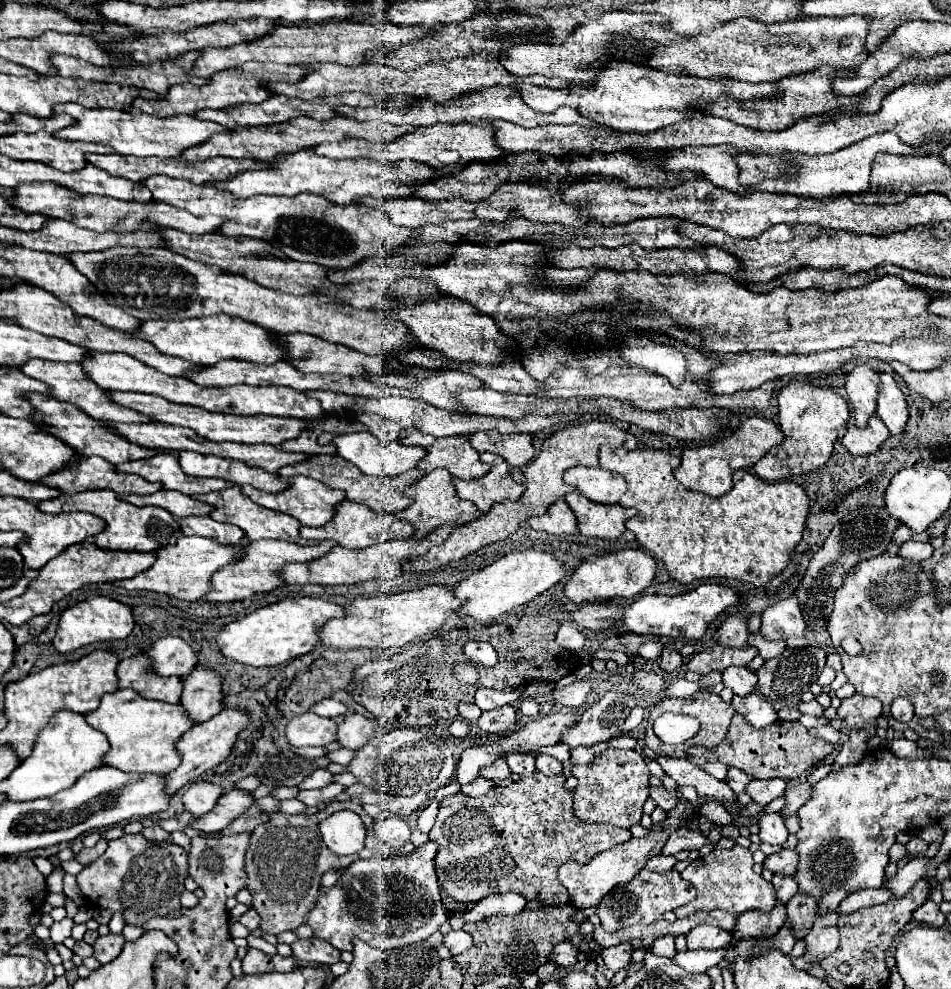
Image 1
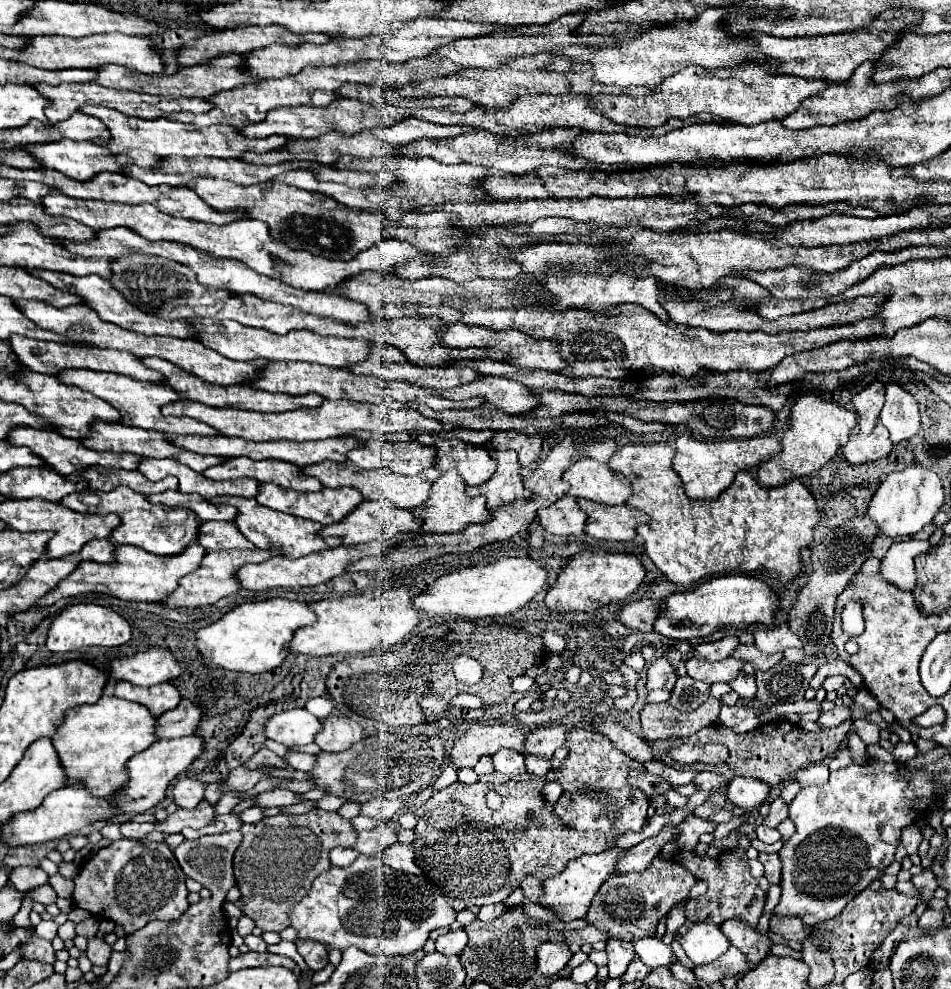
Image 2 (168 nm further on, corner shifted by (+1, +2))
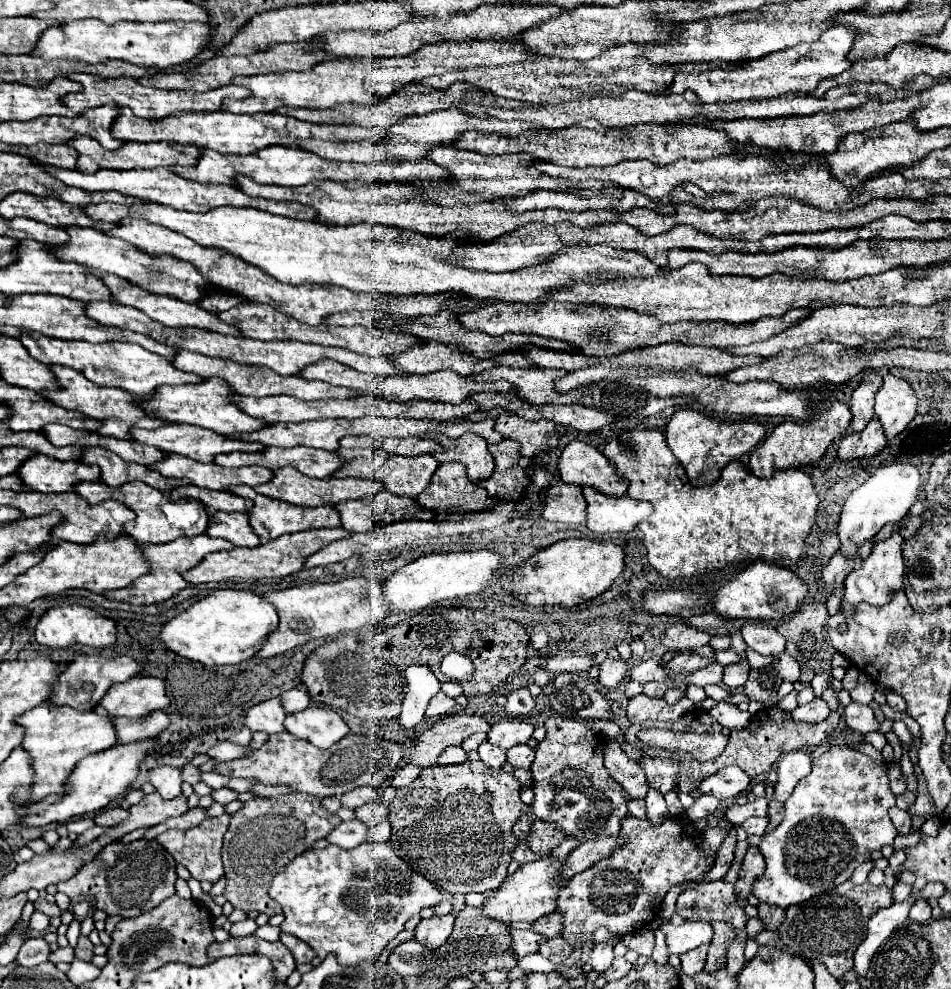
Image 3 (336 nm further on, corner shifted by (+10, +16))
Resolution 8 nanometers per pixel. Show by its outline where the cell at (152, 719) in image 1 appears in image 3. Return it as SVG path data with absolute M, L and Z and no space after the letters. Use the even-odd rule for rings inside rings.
M41 704L17 716L13 722L25 730L21 748L27 750L27 754L31 756L33 782L31 782L29 800L43 800L49 794L61 794L65 776L69 776L77 760L83 760L89 754L107 750L115 746L115 740L117 740L113 732L113 724L111 724L113 718L99 716L97 710L77 712L73 708L57 708L51 704Z

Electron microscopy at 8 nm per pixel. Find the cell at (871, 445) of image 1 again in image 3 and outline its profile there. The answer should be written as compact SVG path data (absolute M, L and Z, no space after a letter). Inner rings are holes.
M873 418L863 432L851 432L841 438L839 444L839 458L841 460L855 460L855 458L871 458L877 452L881 452L887 444L887 438L883 434L881 422Z

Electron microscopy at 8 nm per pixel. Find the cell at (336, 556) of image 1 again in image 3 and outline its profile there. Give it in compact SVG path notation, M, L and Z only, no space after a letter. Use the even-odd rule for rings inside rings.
M323 528L323 530L313 530L313 532L295 532L295 534L283 534L267 544L261 544L257 548L233 548L233 550L223 550L223 552L213 552L203 558L201 564L191 568L189 572L183 572L185 580L193 586L201 582L223 582L231 578L243 578L243 580L259 580L259 578L283 578L289 576L297 570L303 568L303 562L307 556L315 554L319 548L341 540L349 536L345 528Z

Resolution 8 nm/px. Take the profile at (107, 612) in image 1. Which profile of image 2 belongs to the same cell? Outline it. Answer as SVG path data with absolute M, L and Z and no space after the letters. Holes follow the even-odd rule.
M74 604L60 612L48 630L46 648L50 652L74 652L86 646L122 646L130 640L132 626L120 614L98 604Z

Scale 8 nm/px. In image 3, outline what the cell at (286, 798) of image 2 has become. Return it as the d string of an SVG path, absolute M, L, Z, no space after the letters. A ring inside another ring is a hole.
M219 788L219 790L213 790L211 792L211 798L215 802L219 802L219 804L229 804L229 802L233 802L237 798L237 792L227 790L227 788Z

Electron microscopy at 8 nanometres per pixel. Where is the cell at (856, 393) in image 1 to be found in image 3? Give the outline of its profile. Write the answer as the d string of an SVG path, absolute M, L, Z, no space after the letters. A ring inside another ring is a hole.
M869 372L863 382L855 388L853 396L851 396L851 428L853 432L861 432L867 422L873 418L873 402L875 402L875 394L881 388L883 378L877 372Z

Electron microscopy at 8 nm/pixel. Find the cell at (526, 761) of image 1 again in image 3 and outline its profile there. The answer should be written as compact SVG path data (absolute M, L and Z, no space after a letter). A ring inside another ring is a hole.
M485 740L479 746L479 760L489 768L501 768L505 764L505 752L495 744L491 744L489 740Z

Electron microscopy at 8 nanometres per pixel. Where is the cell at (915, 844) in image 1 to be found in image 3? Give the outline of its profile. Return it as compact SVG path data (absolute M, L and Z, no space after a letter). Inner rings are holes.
M893 806L893 808L889 808L889 816L891 816L891 820L893 820L893 824L895 824L899 834L909 834L909 830L911 830L911 816L909 816L909 812Z

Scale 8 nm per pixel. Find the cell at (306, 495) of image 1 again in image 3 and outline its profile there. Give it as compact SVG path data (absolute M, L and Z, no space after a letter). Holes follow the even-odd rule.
M279 468L275 470L275 478L267 484L261 484L255 488L257 494L269 496L269 498L277 498L289 504L297 504L297 506L335 506L339 502L345 500L357 500L357 498L367 498L367 496L375 496L377 494L377 480L367 480L367 478L325 478L325 480L317 480L317 478L309 478L301 472L297 472L295 468ZM323 500L337 500L337 502L323 502Z

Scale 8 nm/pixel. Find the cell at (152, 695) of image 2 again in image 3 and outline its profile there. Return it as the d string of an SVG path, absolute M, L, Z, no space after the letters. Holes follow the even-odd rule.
M135 676L109 688L109 692L101 698L101 706L109 712L109 716L139 718L155 710L165 710L169 706L169 698L159 678Z

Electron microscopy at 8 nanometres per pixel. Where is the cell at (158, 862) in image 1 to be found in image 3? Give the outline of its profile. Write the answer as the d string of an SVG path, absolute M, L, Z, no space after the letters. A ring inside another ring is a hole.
M135 840L131 844L113 842L85 864L71 880L59 882L57 890L75 896L95 896L97 908L107 916L133 918L153 910L161 900L175 894L175 860L157 840Z

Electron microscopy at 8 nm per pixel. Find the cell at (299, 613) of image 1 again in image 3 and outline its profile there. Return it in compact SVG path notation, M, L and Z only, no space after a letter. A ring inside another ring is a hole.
M215 590L165 622L159 638L167 650L183 658L207 666L221 666L249 660L273 628L277 628L277 612L261 596L243 590Z

